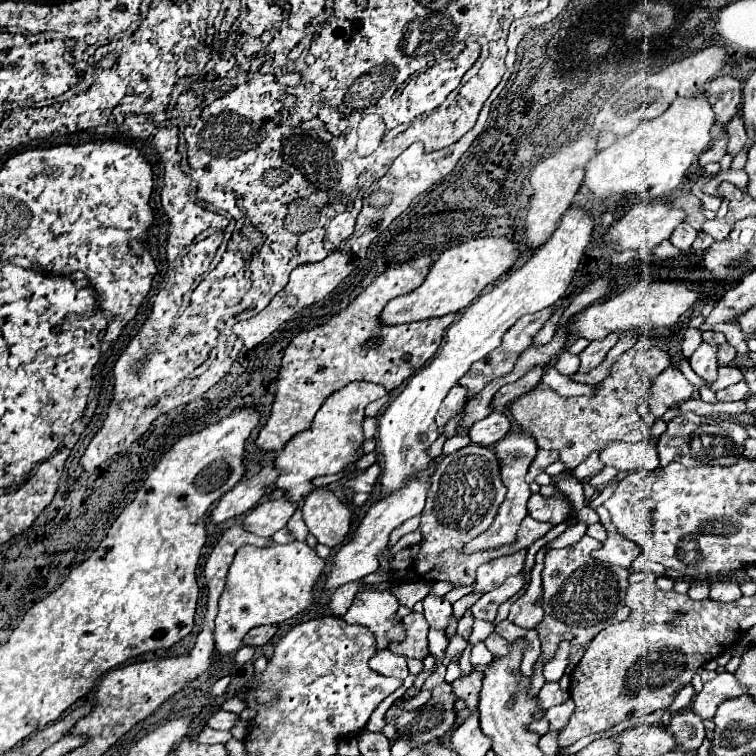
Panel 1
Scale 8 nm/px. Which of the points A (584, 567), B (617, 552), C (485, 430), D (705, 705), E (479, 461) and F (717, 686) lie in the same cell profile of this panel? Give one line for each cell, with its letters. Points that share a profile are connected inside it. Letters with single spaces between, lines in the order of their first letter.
A
B
C
D F
E

